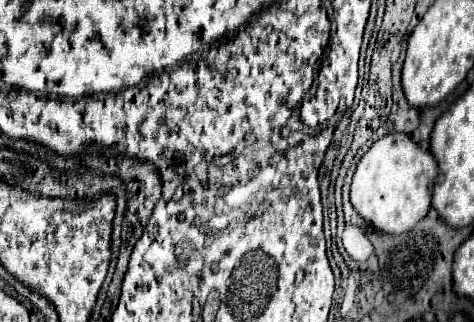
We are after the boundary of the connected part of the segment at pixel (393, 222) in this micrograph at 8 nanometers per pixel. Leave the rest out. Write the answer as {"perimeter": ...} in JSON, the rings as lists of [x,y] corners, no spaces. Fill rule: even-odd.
{"perimeter":[[[391,132],[379,138],[359,160],[351,182],[351,204],[357,214],[377,230],[385,234],[403,234],[427,216],[435,180],[435,156],[429,150],[421,150],[409,134]]]}

